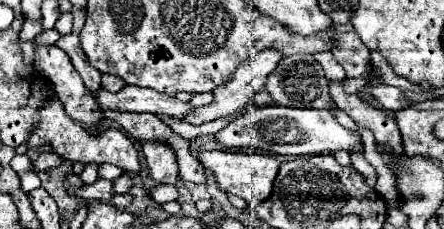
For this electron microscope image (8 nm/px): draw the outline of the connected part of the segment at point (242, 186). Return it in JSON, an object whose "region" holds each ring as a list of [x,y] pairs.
{"region":[[[200,152],[198,160],[204,168],[210,168],[214,172],[214,178],[224,192],[232,192],[240,198],[246,200],[250,208],[260,206],[270,194],[272,194],[272,184],[278,174],[280,162],[272,154],[246,154],[246,152]]]}

